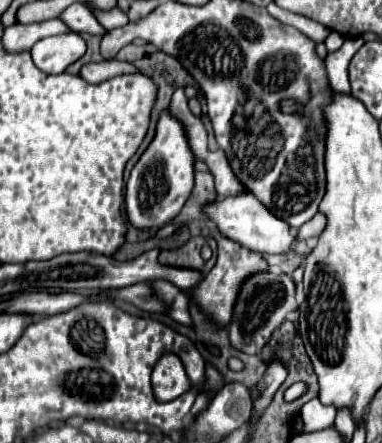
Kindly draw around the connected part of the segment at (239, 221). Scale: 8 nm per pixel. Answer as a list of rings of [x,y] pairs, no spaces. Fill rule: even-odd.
[[[241,193],[241,195],[209,201],[201,207],[201,211],[207,215],[209,221],[213,221],[213,225],[219,229],[219,233],[223,237],[237,241],[239,245],[243,245],[251,251],[285,253],[285,251],[293,249],[295,237],[291,235],[289,225],[285,221],[277,219],[275,215],[271,215],[269,209],[265,209],[265,205],[257,197],[253,197],[251,193]]]

